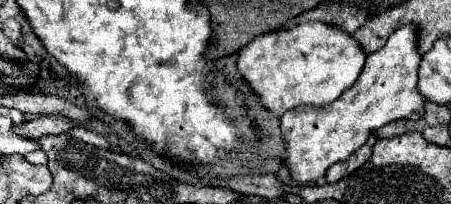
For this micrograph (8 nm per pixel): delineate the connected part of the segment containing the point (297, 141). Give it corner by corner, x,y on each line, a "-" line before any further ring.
400,26
382,50
366,56
364,70
356,84
344,90
336,102
328,104
324,110
312,106
288,110
280,118
280,130
284,138
284,164
290,170
290,178
298,184
312,184
326,176
326,170
332,164
348,160
368,140
372,130
400,118
418,120
424,114
426,102
424,96
416,92
420,60
416,30
412,26

